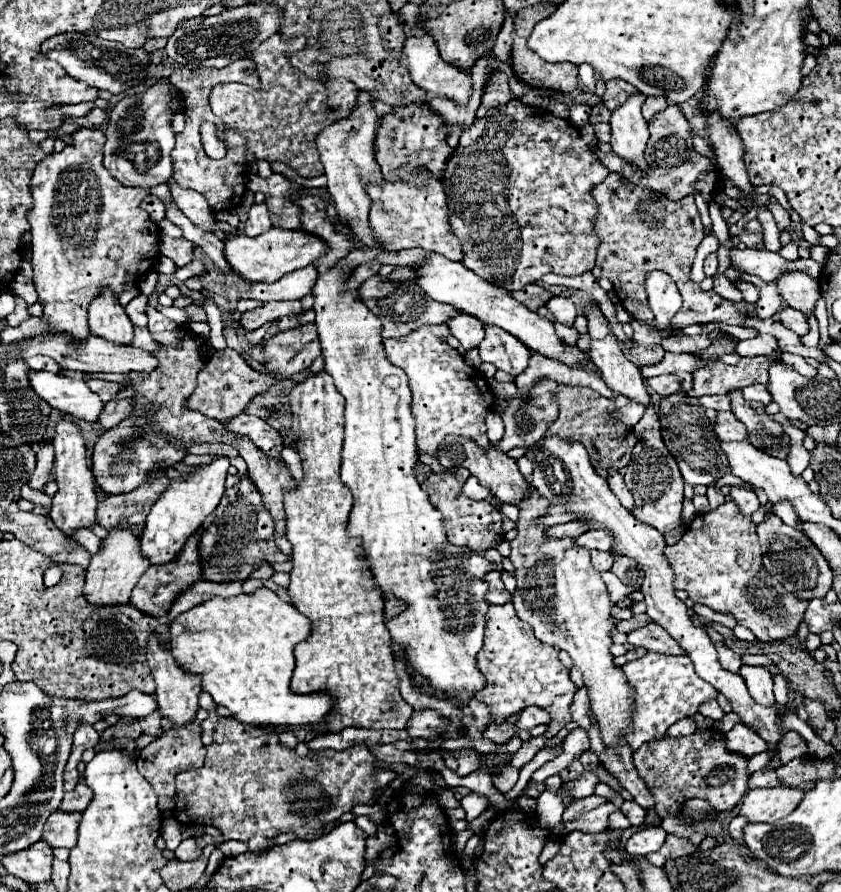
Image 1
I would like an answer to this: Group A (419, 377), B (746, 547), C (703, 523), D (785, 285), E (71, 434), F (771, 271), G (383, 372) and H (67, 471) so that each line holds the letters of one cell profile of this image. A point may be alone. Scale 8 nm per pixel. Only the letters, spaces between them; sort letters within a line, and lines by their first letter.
A
B C
D
E H
F
G

